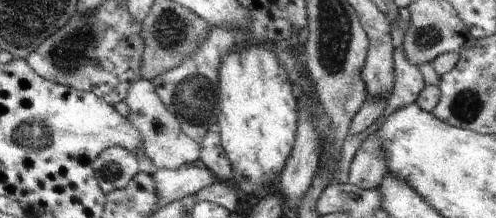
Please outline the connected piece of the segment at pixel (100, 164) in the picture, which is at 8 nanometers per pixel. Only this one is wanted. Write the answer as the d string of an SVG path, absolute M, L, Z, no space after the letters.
M125 146L104 150L94 162L94 171L101 190L106 195L127 188L137 174L141 173L139 160Z

